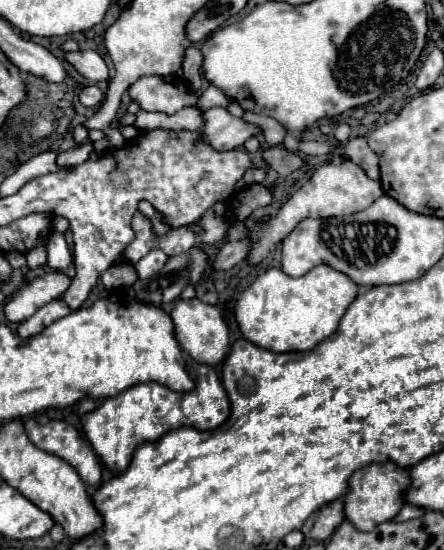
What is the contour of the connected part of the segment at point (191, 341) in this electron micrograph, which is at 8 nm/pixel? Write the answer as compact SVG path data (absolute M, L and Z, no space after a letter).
M197 298L177 300L173 310L169 312L169 316L173 320L175 338L185 354L189 354L193 360L197 360L201 364L209 364L209 366L213 366L225 358L225 354L229 350L229 328L223 320L223 314L215 306L205 304Z

